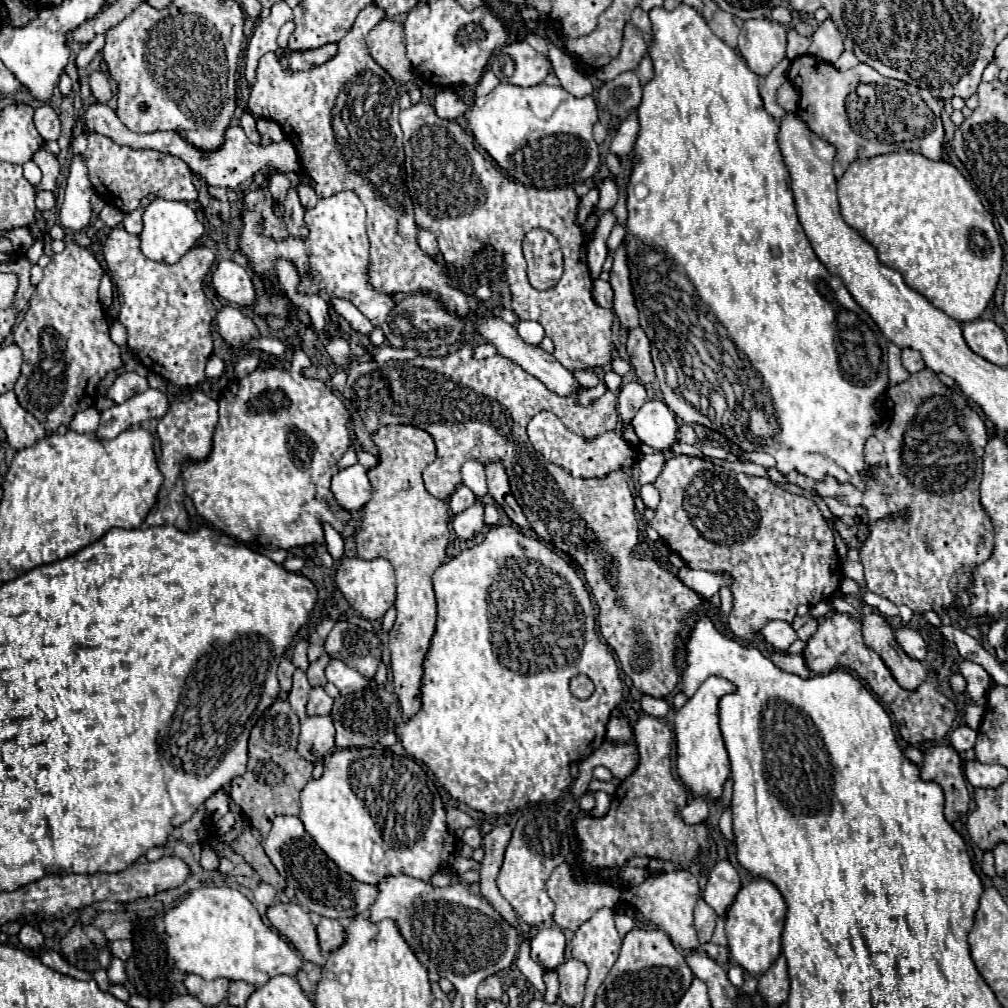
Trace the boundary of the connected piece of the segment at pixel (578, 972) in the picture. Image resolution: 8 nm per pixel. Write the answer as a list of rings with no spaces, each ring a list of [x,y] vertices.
[[[567,960],[565,964],[557,966],[557,974],[561,980],[561,1000],[565,1006],[577,1006],[583,1000],[585,982],[589,976],[587,966],[581,960]]]

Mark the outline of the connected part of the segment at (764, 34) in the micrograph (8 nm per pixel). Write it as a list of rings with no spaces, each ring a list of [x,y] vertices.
[[[745,20],[739,32],[739,52],[751,72],[765,78],[783,58],[787,46],[785,26],[775,20]]]

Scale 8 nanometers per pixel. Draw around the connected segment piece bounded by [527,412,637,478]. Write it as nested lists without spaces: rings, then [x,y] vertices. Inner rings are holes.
[[[539,412],[537,416],[533,416],[533,420],[527,426],[527,434],[537,452],[541,452],[549,462],[563,466],[573,476],[601,478],[611,470],[633,466],[633,462],[637,460],[637,450],[619,432],[605,432],[597,440],[587,442],[581,436],[569,432],[561,424],[561,420],[551,412]]]

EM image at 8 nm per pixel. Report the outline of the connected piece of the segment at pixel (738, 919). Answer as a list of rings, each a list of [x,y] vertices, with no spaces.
[[[753,878],[745,884],[739,894],[735,896],[733,904],[727,910],[727,938],[729,938],[729,952],[735,964],[747,970],[747,974],[759,978],[765,974],[771,964],[781,954],[781,932],[785,922],[785,900],[781,892],[765,878]]]

